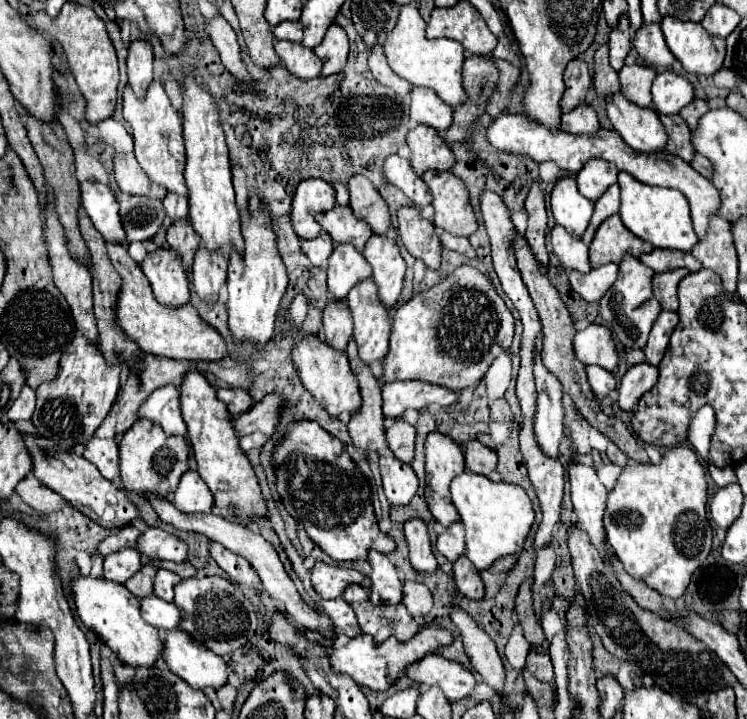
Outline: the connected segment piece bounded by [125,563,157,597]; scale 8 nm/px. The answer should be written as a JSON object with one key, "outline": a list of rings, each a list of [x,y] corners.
{"outline":[[[151,563],[143,565],[143,569],[141,569],[135,577],[131,577],[131,579],[125,583],[125,587],[127,587],[133,595],[137,595],[137,597],[147,597],[147,595],[151,595],[151,593],[153,593],[155,569],[157,569],[157,567],[151,565]]]}

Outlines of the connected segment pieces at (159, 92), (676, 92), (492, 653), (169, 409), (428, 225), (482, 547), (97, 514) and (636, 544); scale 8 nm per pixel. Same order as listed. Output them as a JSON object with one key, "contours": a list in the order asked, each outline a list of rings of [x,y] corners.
{"contours":[[[[153,79],[143,97],[135,97],[133,89],[127,85],[123,91],[123,117],[133,129],[135,139],[135,157],[141,163],[143,171],[153,183],[165,185],[169,191],[187,195],[183,169],[185,169],[185,145],[183,129],[177,111],[173,109],[163,85],[159,79]]],[[[663,71],[655,77],[653,105],[663,115],[677,115],[693,99],[695,99],[693,85],[685,77],[677,75],[673,71]]],[[[461,607],[451,609],[451,621],[455,623],[457,631],[461,633],[465,653],[469,657],[471,667],[481,675],[483,683],[491,685],[491,689],[499,695],[503,693],[505,685],[505,667],[503,661],[497,653],[495,643],[491,637],[485,633],[485,629]]],[[[169,383],[157,387],[147,401],[139,407],[139,417],[147,417],[155,423],[159,423],[165,433],[169,435],[187,435],[187,427],[181,417],[181,405],[179,405],[179,387]]],[[[403,207],[397,213],[399,217],[399,237],[405,249],[421,259],[429,269],[439,269],[441,265],[441,243],[435,235],[431,221],[423,219],[417,207]]],[[[465,471],[453,479],[451,495],[461,515],[461,521],[465,525],[465,533],[467,533],[465,535],[467,539],[465,555],[473,561],[473,565],[479,571],[489,569],[493,561],[499,557],[523,551],[523,543],[535,519],[531,499],[527,497],[523,487],[503,483],[503,481],[491,481],[483,475]]],[[[25,435],[25,445],[33,457],[33,475],[43,485],[59,493],[63,499],[67,499],[83,515],[97,521],[97,525],[115,529],[115,527],[125,527],[139,517],[139,509],[129,501],[127,493],[123,489],[117,489],[111,481],[107,481],[87,459],[69,451],[61,451],[53,441],[43,439],[39,435],[37,437]]],[[[679,445],[665,451],[659,465],[629,461],[607,499],[605,531],[627,573],[669,599],[679,599],[695,569],[711,553],[713,531],[707,521],[707,479],[697,453]]]]}

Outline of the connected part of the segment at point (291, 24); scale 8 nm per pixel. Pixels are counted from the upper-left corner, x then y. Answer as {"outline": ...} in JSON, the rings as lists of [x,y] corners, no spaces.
{"outline":[[[283,21],[277,27],[273,27],[273,35],[277,39],[301,41],[303,39],[303,23],[301,21]]]}

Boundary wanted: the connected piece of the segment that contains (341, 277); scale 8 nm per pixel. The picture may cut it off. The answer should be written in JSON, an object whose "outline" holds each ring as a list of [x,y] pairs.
{"outline":[[[335,245],[327,267],[327,285],[333,297],[347,297],[349,289],[367,277],[371,277],[371,265],[365,257],[353,245]]]}

